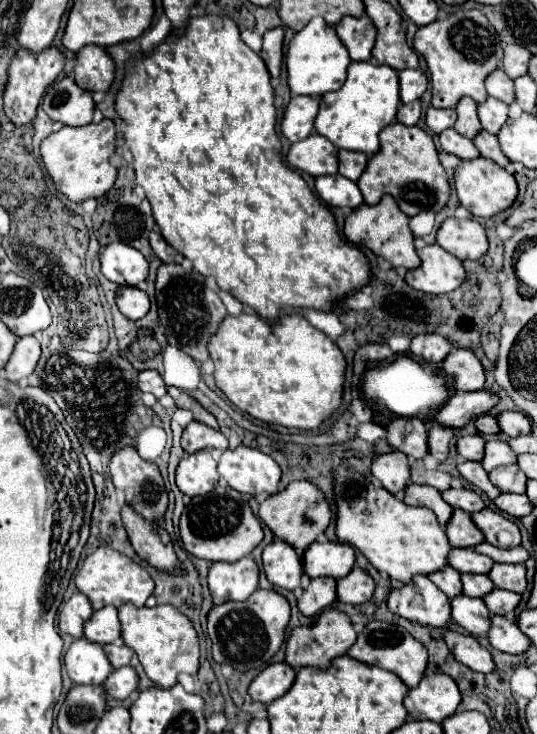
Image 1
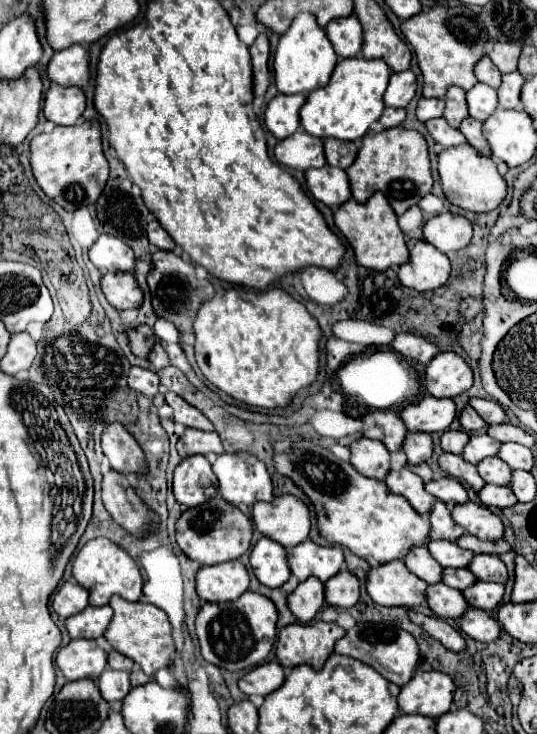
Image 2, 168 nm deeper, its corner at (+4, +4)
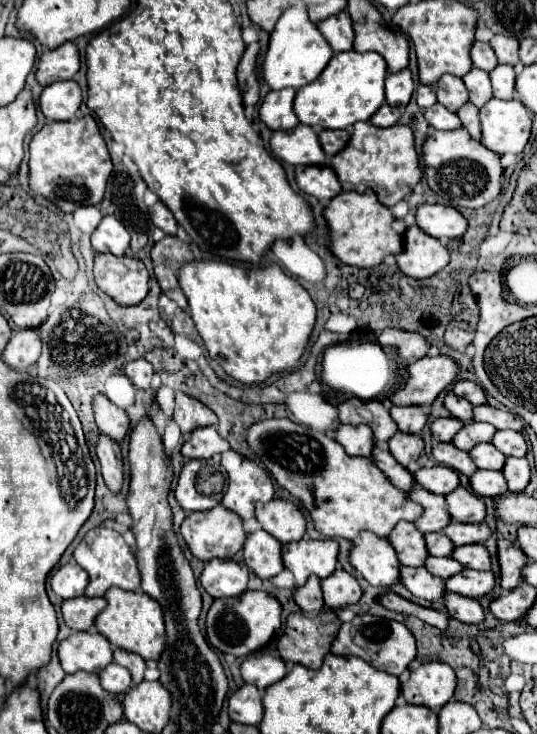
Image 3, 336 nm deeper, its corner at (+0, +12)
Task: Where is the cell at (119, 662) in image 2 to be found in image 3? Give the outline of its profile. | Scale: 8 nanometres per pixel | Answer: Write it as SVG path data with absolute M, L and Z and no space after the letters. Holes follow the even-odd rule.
M114 650L114 662L124 666L130 674L132 674L132 682L140 684L144 680L144 670L146 670L146 662L138 656L138 654L130 654L126 650Z

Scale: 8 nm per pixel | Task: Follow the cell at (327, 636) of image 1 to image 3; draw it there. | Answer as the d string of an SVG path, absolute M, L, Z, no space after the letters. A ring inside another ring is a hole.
M294 612L288 616L284 632L278 640L278 652L284 662L302 664L310 670L320 670L324 656L330 652L330 644L336 638L336 632L340 630L340 620L334 612L318 612L318 614L304 614Z

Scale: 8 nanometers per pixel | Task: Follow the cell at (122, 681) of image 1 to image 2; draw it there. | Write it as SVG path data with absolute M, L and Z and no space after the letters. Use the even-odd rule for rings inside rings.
M104 670L102 676L98 678L98 688L100 694L104 696L106 702L112 700L124 700L124 696L130 692L130 674L128 672L120 672L120 670Z

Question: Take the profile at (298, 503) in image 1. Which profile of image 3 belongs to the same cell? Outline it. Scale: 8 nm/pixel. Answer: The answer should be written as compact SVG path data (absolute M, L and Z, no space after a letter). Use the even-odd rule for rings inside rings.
M272 500L268 504L256 504L256 520L262 530L280 540L282 544L302 540L306 532L304 514L286 500Z

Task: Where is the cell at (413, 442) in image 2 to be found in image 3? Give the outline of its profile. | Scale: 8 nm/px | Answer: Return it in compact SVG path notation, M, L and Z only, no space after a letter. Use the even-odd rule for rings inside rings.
M396 432L392 438L390 438L390 454L404 466L408 468L408 464L412 460L418 460L418 456L422 454L424 450L424 442L422 438L416 434L416 436L408 436L404 432Z

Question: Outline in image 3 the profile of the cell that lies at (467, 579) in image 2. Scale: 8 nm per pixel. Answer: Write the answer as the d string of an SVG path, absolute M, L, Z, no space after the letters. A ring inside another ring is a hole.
M428 556L426 562L424 562L424 568L428 572L432 572L434 576L446 580L448 576L454 576L456 572L460 572L460 564L456 564L456 560L452 558L434 558L434 556Z

